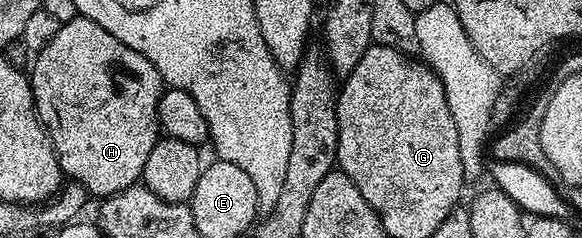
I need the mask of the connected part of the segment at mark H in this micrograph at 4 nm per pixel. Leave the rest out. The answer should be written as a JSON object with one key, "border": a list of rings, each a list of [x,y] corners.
{"border":[[[76,16],[56,31],[42,46],[31,71],[37,116],[53,143],[62,173],[72,183],[83,185],[90,197],[114,196],[140,181],[147,157],[157,145],[157,103],[163,91],[161,75],[143,54],[131,50],[131,46],[123,46],[115,34],[107,34],[99,22],[91,22],[85,16]]]}

